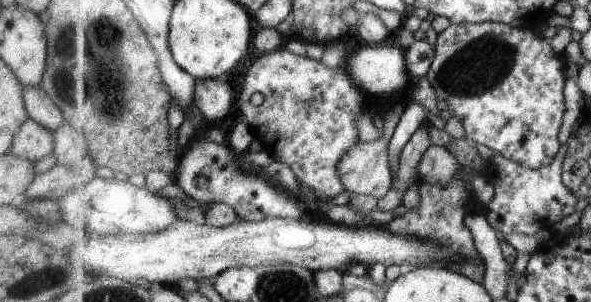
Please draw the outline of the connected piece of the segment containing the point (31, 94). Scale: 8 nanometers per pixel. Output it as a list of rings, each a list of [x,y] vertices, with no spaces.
[[[22,86],[22,101],[28,117],[53,132],[63,121],[62,112],[51,102],[45,91],[37,86]]]

